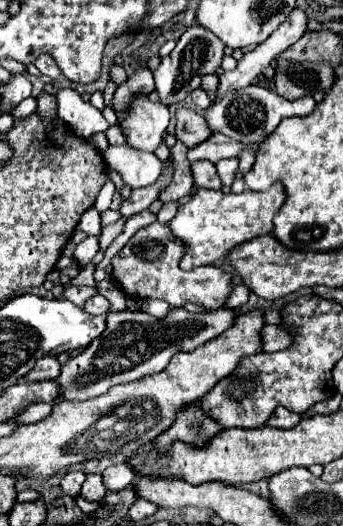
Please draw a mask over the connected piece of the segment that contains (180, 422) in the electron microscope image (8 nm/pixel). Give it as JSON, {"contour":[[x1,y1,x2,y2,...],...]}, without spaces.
{"contour":[[191,404,177,416,175,424,169,430,157,436,153,444,157,446,159,452,165,452,165,448,169,448,173,440,181,440,191,446,205,446,219,432,221,426,215,420,211,420,207,414,203,414,197,404]]}

